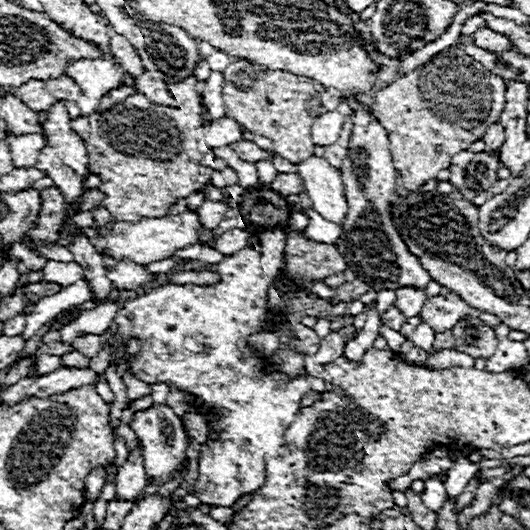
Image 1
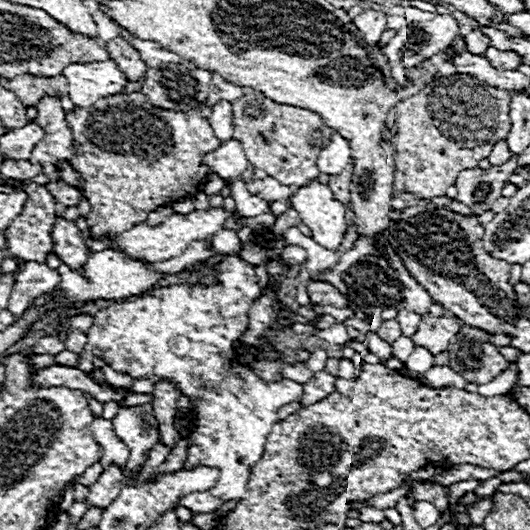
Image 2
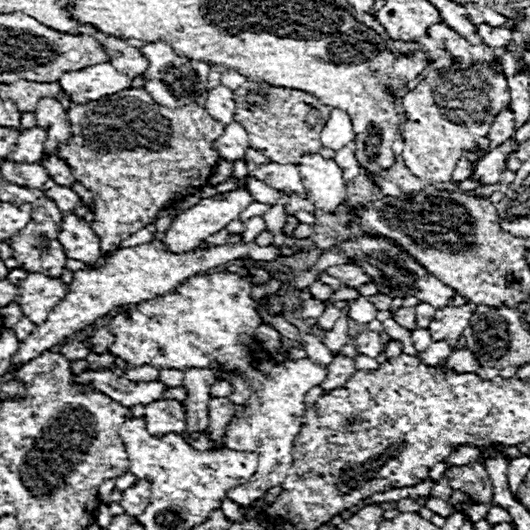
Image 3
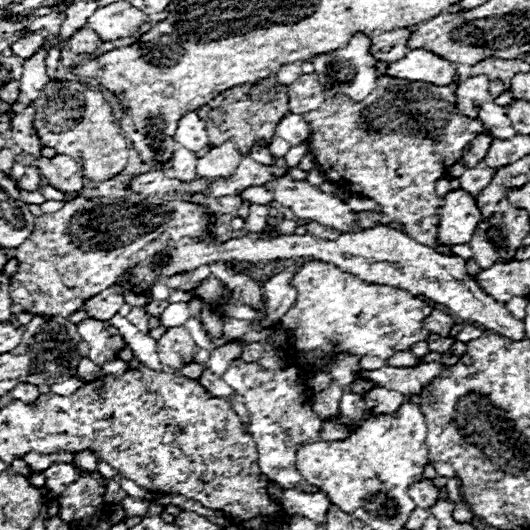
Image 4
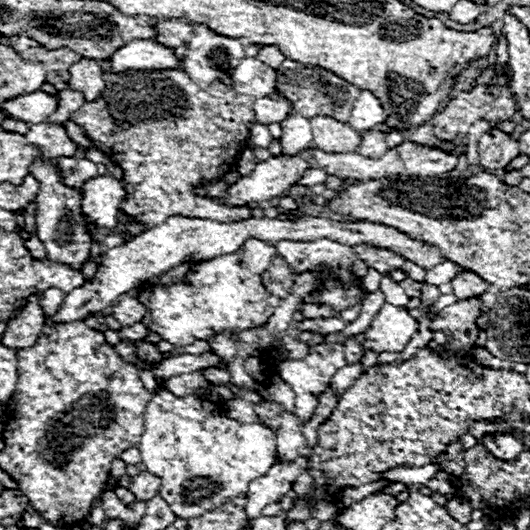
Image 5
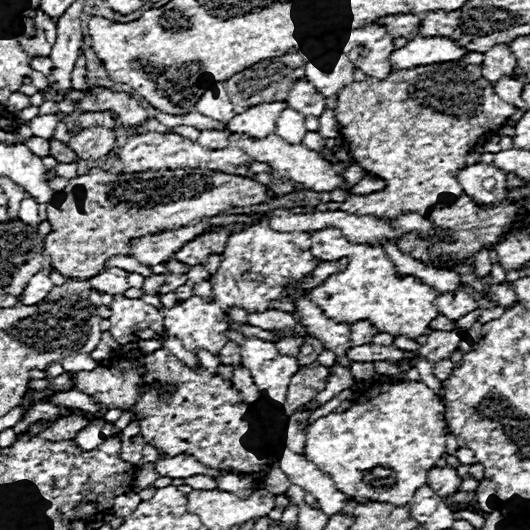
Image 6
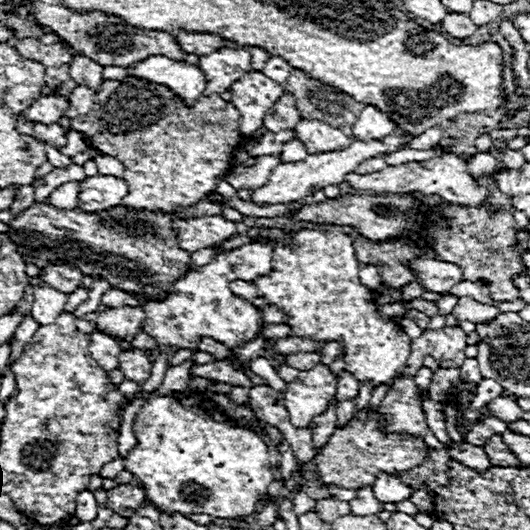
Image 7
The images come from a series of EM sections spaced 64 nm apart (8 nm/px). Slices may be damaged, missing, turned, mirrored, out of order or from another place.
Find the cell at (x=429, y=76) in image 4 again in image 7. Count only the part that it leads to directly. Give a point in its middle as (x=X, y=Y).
(x=187, y=82)

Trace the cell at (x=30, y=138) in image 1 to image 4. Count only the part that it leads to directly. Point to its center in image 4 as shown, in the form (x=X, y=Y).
(x=494, y=117)

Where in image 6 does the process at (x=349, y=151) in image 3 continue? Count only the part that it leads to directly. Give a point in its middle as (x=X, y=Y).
(x=214, y=140)

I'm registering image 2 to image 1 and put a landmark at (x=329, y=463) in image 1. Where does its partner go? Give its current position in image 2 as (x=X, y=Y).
(x=309, y=471)

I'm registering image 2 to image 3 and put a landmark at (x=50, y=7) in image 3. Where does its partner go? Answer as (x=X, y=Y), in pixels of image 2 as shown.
(x=63, y=1)

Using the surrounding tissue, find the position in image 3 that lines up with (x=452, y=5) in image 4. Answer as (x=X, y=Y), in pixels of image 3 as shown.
(x=69, y=22)

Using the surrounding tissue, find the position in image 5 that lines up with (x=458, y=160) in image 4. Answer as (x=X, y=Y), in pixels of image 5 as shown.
(x=101, y=151)

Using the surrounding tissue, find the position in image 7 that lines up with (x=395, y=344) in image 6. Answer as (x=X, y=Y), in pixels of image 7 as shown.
(x=182, y=362)

